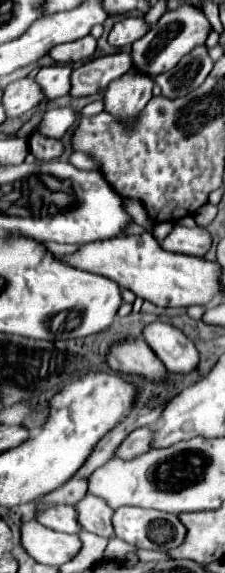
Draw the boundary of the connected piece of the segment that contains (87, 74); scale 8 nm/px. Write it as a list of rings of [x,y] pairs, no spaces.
[[[121,51],[105,57],[97,57],[81,67],[77,67],[71,75],[71,95],[85,97],[97,91],[107,89],[107,85],[121,75],[125,75],[133,65],[131,53]]]

